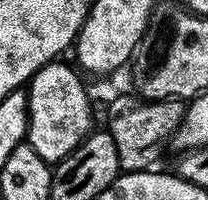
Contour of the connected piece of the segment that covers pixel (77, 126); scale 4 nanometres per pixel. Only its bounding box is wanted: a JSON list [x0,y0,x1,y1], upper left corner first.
[26,62,95,165]

